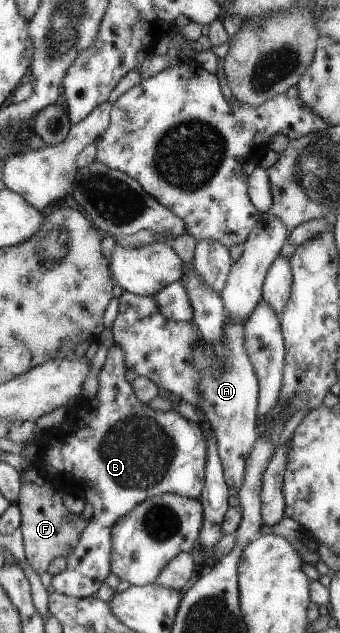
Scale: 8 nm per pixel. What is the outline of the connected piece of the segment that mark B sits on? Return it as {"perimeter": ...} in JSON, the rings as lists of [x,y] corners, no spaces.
{"perimeter":[[[110,346],[106,356],[106,360],[102,369],[100,370],[97,379],[98,379],[98,390],[93,398],[83,399],[81,397],[76,398],[76,402],[72,406],[67,408],[67,414],[62,420],[62,423],[57,428],[52,428],[48,430],[41,430],[40,434],[36,438],[38,442],[38,454],[36,454],[36,459],[34,460],[37,468],[49,478],[54,486],[59,489],[62,494],[72,494],[80,499],[84,500],[84,504],[89,504],[92,507],[92,517],[88,520],[88,524],[82,528],[82,534],[78,538],[78,542],[70,548],[70,552],[66,554],[66,566],[58,575],[54,575],[50,586],[52,590],[62,596],[70,596],[76,598],[84,597],[93,597],[100,585],[103,583],[103,580],[110,574],[110,528],[112,524],[115,524],[120,516],[124,516],[126,512],[132,511],[132,508],[136,507],[136,504],[142,502],[150,496],[157,496],[158,494],[170,493],[176,494],[182,497],[194,498],[199,500],[203,492],[203,479],[204,472],[206,471],[206,453],[207,453],[207,444],[204,444],[204,436],[200,432],[200,428],[192,422],[188,422],[186,418],[182,418],[175,411],[169,412],[154,412],[150,410],[149,406],[144,406],[140,404],[135,392],[132,392],[130,384],[126,382],[124,378],[126,374],[126,368],[124,368],[124,360],[122,360],[122,350],[118,346]]]}

